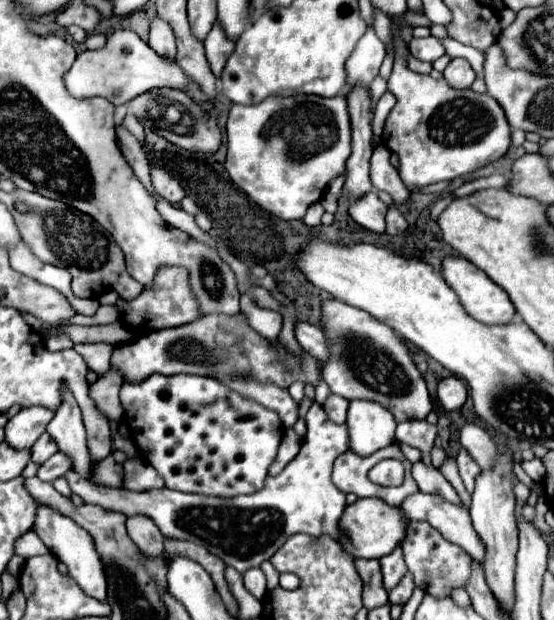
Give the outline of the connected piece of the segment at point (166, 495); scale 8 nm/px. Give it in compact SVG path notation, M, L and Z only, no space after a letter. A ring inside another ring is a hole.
M314 403L310 407L310 411L306 415L306 423L308 423L308 433L302 439L300 453L284 467L284 471L280 475L268 477L266 485L252 495L202 497L202 495L188 495L188 493L180 493L180 491L172 491L172 489L150 489L150 491L134 493L134 491L126 491L122 487L112 489L112 487L94 485L90 481L86 481L84 477L80 477L76 471L68 471L64 477L68 479L72 493L80 495L84 503L98 505L98 507L104 507L104 509L110 509L110 511L120 511L124 515L142 513L142 515L154 519L154 523L158 523L162 535L186 539L186 541L198 543L198 545L206 545L208 551L214 553L216 557L220 557L226 565L232 565L240 573L246 573L252 567L260 567L262 561L268 561L286 543L286 539L292 537L294 533L308 533L308 535L314 535L314 537L328 533L334 539L338 539L338 519L340 519L340 515L346 507L346 497L344 497L342 491L338 491L334 487L334 483L330 481L330 475L332 475L334 459L340 453L344 453L350 445L348 427L332 423L318 403Z

